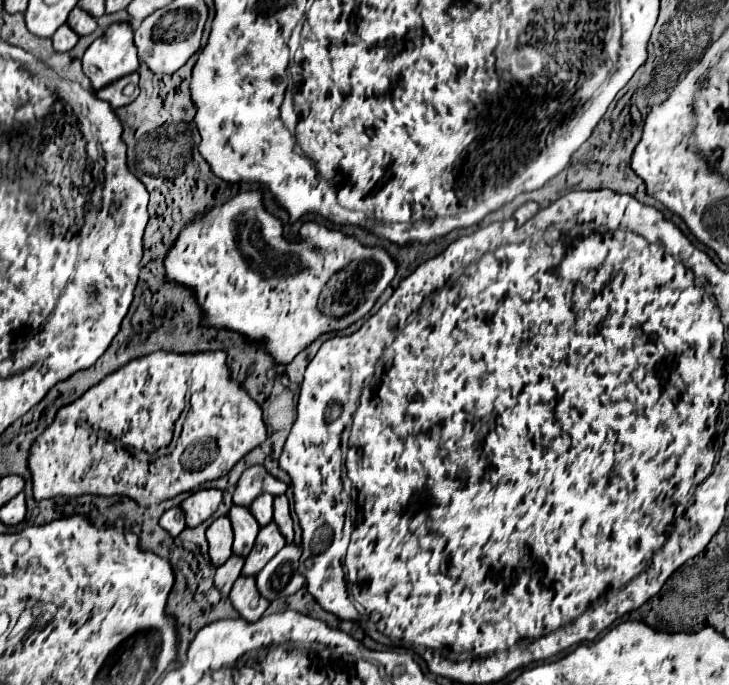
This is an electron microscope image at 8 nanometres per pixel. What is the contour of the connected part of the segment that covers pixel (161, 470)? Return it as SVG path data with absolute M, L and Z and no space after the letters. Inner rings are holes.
M156 351L144 357L136 357L136 361L128 361L128 365L122 365L116 373L110 373L108 377L104 377L104 381L100 381L100 385L94 385L92 389L88 389L88 393L84 393L84 397L78 397L76 401L72 401L72 405L64 405L64 409L58 409L52 425L48 425L48 429L44 429L44 433L40 437L36 437L36 441L32 443L32 449L28 453L28 469L32 473L32 489L34 489L34 499L42 501L42 499L50 499L50 497L80 497L80 495L124 495L134 499L138 505L142 507L152 507L158 505L166 499L176 497L178 493L190 491L194 487L200 487L204 481L214 481L222 475L226 475L246 453L250 453L256 445L260 445L266 439L266 425L262 419L262 407L258 401L254 401L246 387L238 381L232 379L232 371L228 369L226 363L226 353L224 351L204 351L204 353L166 353L166 351ZM190 391L190 405L192 409L186 415L184 427L178 433L178 437L174 435L174 423L176 419L182 415L184 407L186 407L186 393Z

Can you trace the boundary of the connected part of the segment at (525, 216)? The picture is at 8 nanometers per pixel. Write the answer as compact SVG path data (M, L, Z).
M524 203L516 213L514 213L514 217L516 217L516 223L518 225L524 225L530 217L534 217L538 213L538 205L536 203Z

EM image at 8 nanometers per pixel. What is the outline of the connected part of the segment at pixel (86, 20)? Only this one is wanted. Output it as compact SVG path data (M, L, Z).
M74 7L72 11L70 11L70 15L68 15L68 25L78 33L78 35L90 35L90 33L94 33L96 31L96 19L90 15L90 13L86 13L84 9L80 9L80 7Z

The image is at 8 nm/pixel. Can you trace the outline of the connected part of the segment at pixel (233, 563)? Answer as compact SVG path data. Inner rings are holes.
M232 555L224 565L220 565L216 569L216 577L214 577L214 585L220 589L220 593L230 595L230 589L234 585L234 581L240 577L244 567L244 557Z

